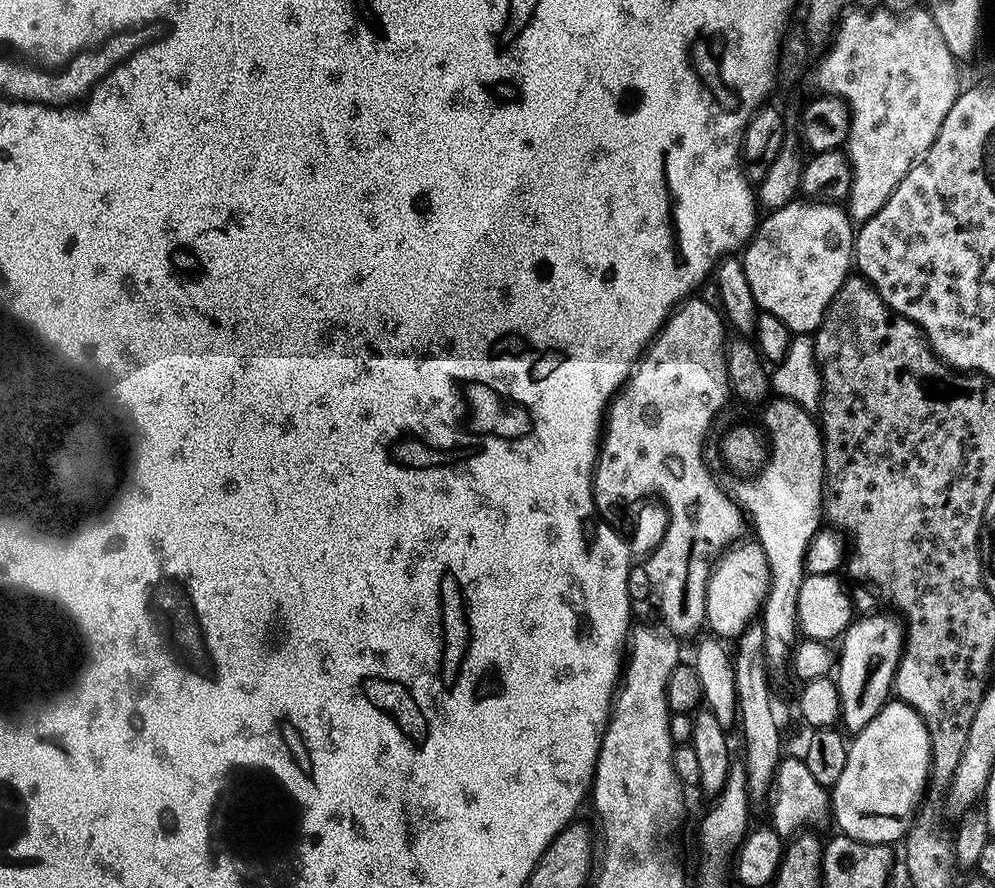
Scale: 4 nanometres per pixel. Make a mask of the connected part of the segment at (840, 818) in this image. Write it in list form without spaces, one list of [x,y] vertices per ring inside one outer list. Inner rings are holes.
[[[895,698],[889,699],[882,710],[870,718],[870,726],[851,737],[847,749],[842,774],[830,788],[830,816],[836,819],[836,824],[840,827],[837,829],[843,835],[867,844],[895,845],[903,841],[926,795],[932,770],[932,743],[922,718],[909,704]]]

